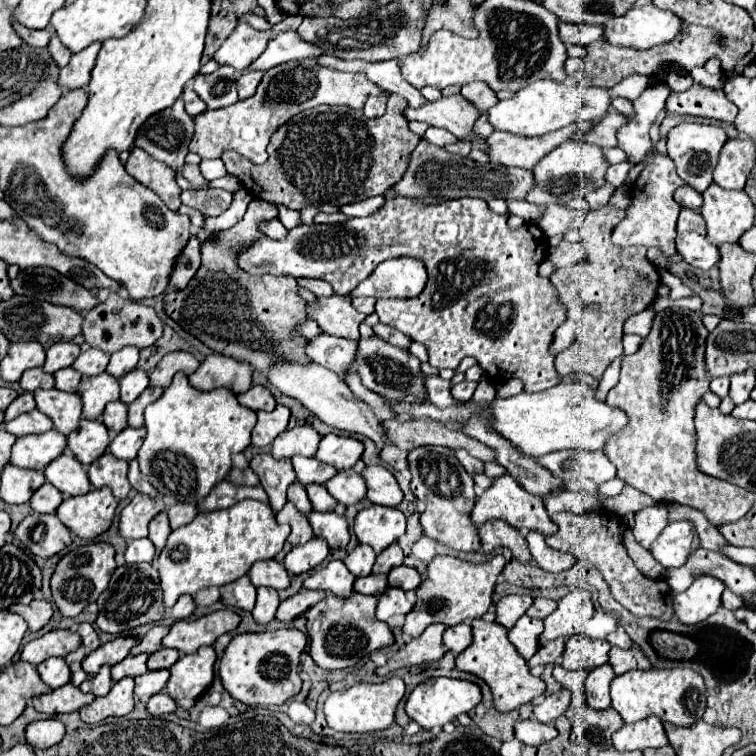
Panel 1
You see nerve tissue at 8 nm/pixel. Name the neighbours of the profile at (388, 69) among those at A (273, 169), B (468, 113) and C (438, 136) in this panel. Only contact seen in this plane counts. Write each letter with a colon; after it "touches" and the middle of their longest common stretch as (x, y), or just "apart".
A: touches (400, 95)
B: touches (417, 107)
C: apart

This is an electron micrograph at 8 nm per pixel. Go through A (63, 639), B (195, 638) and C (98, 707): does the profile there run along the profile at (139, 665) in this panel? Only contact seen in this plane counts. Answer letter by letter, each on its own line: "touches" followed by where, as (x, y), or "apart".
A: apart
B: apart
C: touches (123, 678)

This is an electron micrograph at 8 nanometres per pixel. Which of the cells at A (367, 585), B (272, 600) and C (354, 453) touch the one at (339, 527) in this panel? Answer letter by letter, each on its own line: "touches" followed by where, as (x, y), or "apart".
A: apart
B: apart
C: apart

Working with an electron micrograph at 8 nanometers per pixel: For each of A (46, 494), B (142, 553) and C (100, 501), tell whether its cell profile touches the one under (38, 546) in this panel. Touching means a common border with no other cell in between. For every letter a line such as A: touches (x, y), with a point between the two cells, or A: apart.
A: touches (44, 513)
B: apart
C: touches (64, 524)

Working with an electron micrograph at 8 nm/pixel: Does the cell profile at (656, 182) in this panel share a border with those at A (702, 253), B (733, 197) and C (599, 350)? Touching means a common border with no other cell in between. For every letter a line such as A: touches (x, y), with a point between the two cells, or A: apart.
A: touches (676, 229)
B: apart
C: touches (628, 204)

